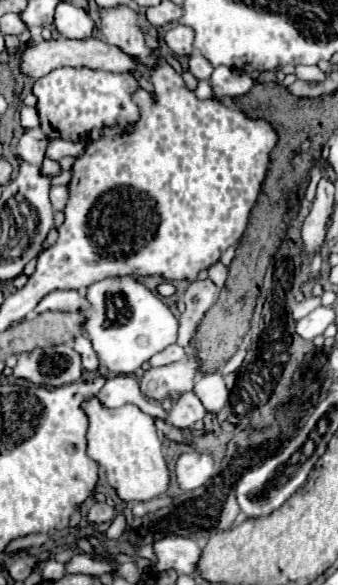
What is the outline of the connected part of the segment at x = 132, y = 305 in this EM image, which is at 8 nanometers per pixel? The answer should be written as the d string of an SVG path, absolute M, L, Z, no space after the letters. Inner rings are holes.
M135 277L101 279L87 287L85 297L91 307L83 323L83 335L91 341L101 365L111 373L131 375L147 363L151 355L163 351L171 343L177 343L177 317ZM113 295L121 295L121 299L125 299L125 311L121 311L121 315L109 315L109 299L113 299Z

